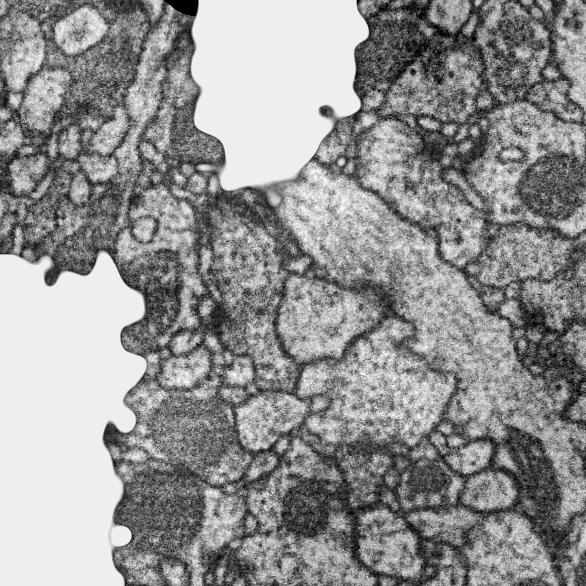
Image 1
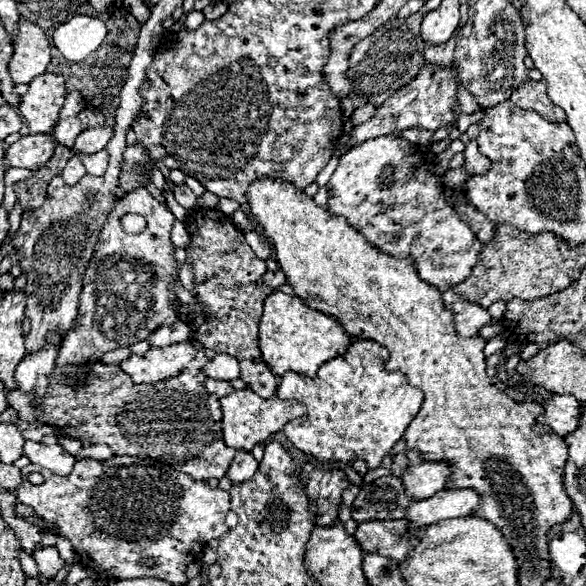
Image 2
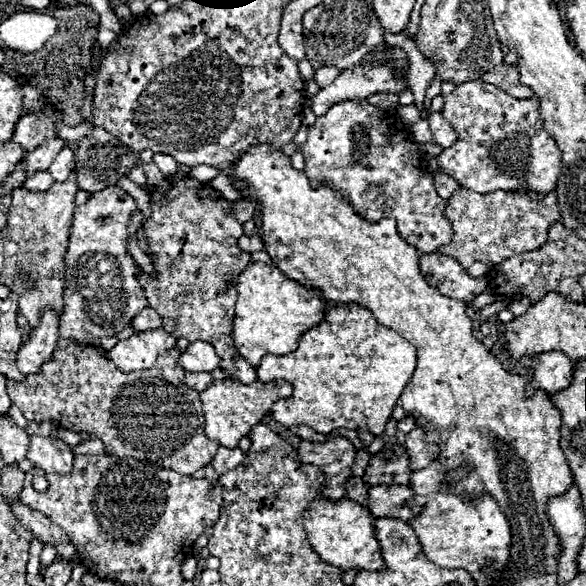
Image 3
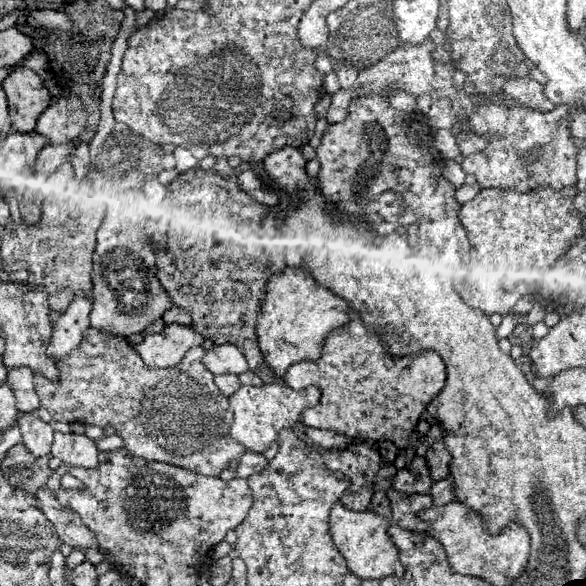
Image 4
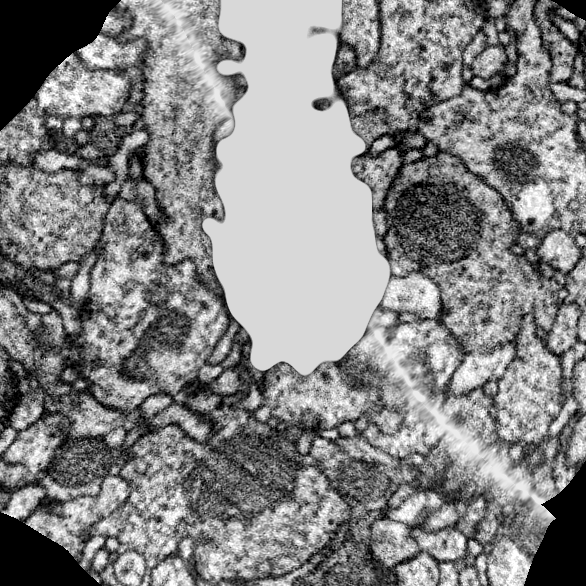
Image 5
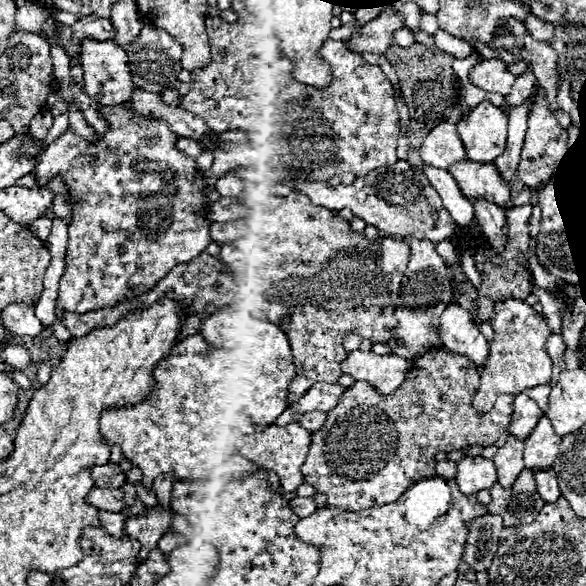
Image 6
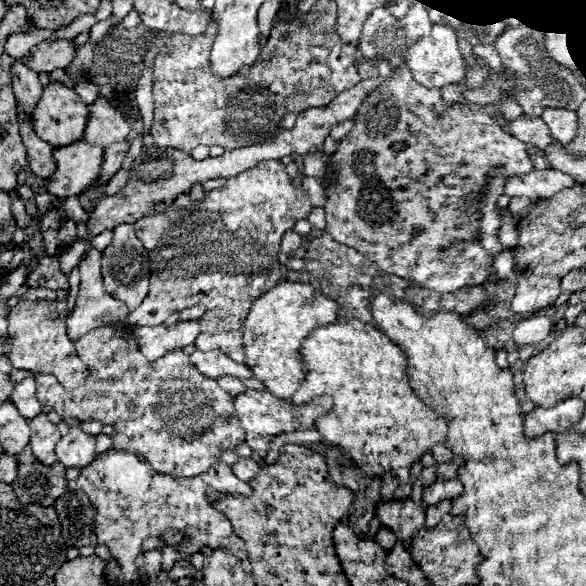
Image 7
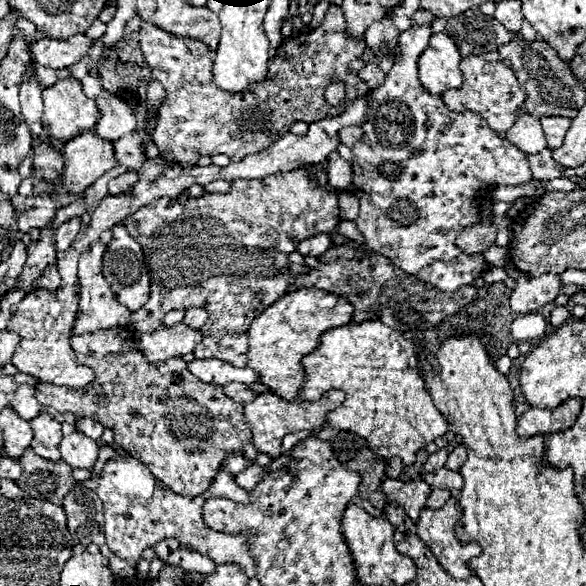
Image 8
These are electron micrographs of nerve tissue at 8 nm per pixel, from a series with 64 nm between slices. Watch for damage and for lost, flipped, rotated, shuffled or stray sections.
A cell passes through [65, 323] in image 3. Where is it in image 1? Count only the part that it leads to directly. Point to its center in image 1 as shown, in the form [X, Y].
[154, 291]

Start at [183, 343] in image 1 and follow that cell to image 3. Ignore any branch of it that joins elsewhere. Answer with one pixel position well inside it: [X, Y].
[147, 319]

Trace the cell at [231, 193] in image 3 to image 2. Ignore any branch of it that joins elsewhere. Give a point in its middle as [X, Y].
[241, 220]

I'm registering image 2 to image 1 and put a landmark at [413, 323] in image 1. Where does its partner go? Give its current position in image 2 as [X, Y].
[387, 345]

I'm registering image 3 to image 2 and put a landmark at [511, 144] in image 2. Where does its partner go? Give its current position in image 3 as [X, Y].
[473, 118]

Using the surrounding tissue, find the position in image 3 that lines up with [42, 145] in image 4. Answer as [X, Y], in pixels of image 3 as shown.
[24, 152]

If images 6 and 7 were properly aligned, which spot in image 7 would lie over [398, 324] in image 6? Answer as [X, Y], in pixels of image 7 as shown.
[150, 299]

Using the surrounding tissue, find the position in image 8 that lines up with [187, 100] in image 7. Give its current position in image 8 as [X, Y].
[193, 105]

